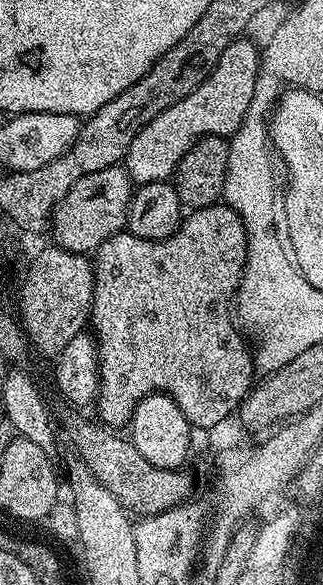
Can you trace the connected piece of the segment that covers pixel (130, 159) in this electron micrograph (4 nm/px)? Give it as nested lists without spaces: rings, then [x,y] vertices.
[[[241,39],[230,43],[226,51],[222,51],[220,61],[212,74],[186,99],[174,103],[174,107],[166,107],[162,115],[150,119],[138,135],[134,135],[134,143],[130,143],[130,151],[124,157],[123,168],[137,186],[155,181],[169,180],[179,167],[181,159],[203,139],[203,137],[231,138],[242,127],[246,119],[246,111],[250,111],[250,99],[254,99],[254,83],[260,74],[261,50],[249,39]]]

